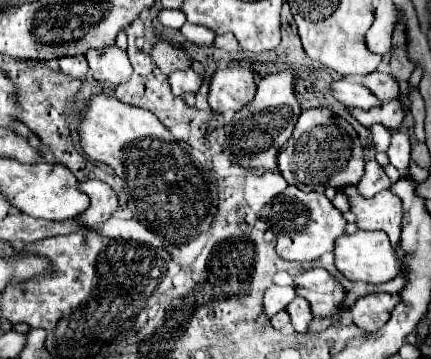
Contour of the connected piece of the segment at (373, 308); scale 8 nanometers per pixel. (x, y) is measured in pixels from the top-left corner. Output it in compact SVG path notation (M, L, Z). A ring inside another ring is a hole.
M374 292L374 294L362 296L350 308L354 324L366 332L376 332L388 322L390 312L398 302L400 302L400 294Z

